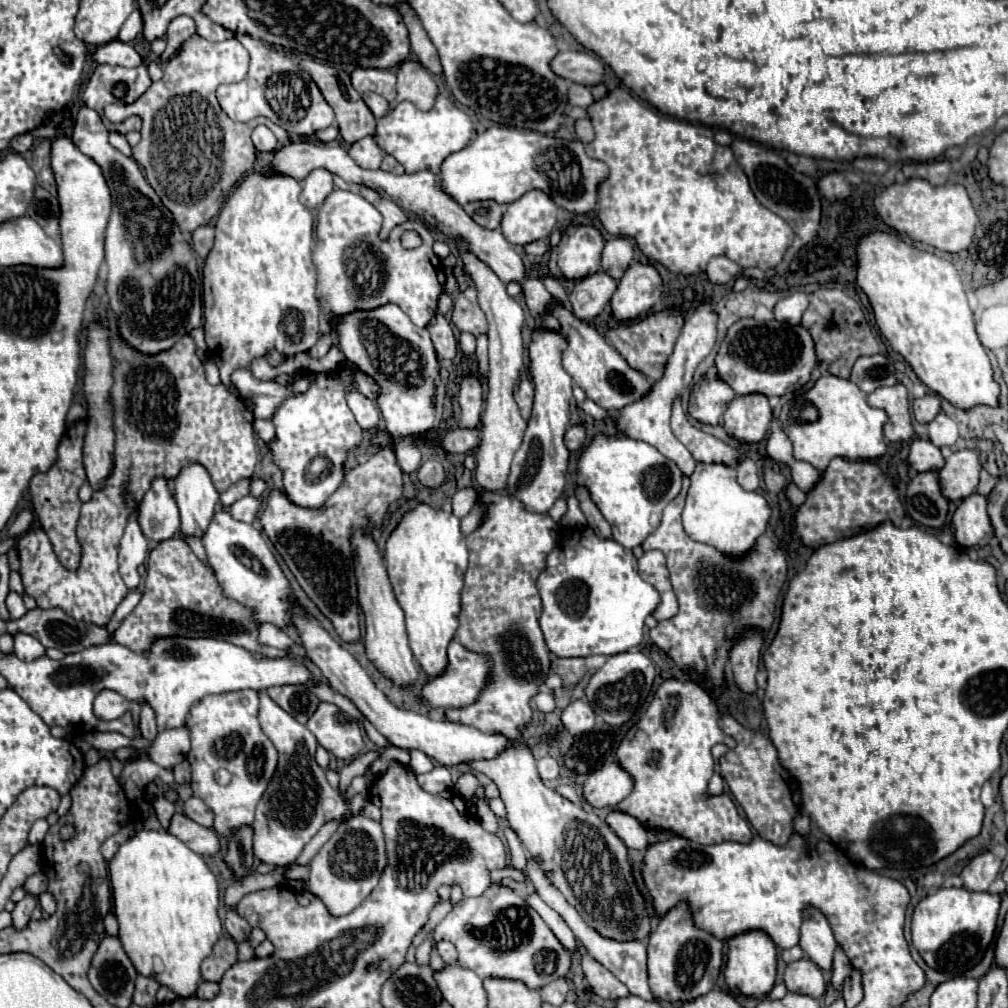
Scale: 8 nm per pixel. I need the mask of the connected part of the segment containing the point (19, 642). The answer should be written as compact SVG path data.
M18 632L14 634L14 654L20 660L34 660L44 654L44 646L34 636Z

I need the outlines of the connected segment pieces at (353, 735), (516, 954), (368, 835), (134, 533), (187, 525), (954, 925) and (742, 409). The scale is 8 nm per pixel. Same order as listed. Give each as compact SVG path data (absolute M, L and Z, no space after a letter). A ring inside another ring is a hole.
M320 702L306 726L316 736L318 744L336 758L354 758L364 748L358 722L350 720L336 704Z
M492 884L482 896L474 898L462 898L452 912L434 928L434 938L450 940L458 950L458 964L462 968L474 970L480 978L514 978L528 984L528 988L542 988L544 984L550 984L552 980L564 978L570 972L572 966L572 954L556 940L554 932L546 926L546 922L540 918L540 914L530 908L524 898L514 894L504 884Z
M358 814L352 816L348 822L342 822L332 834L332 838L312 858L308 890L326 904L332 916L346 916L370 896L370 892L380 880L384 866L386 852L382 824L378 820L366 818L364 814Z
M132 516L130 524L126 526L126 532L120 540L120 556L118 556L120 576L128 588L138 588L138 584L140 584L138 566L144 564L148 552L150 552L148 540L142 536L136 516Z
M200 464L186 466L174 480L174 498L182 520L180 532L188 538L202 538L218 504L218 492L208 472Z
M938 888L934 894L924 896L918 906L914 908L912 916L912 944L924 958L924 962L938 970L946 972L950 976L964 976L968 970L972 970L986 954L994 932L998 924L998 912L1000 912L1000 894L990 892L970 892L966 888Z
M764 394L736 396L724 412L724 428L742 442L760 442L772 422L772 406Z

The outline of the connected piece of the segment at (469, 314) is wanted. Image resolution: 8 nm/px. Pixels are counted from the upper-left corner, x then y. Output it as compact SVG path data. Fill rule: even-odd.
M470 286L458 294L458 298L454 300L452 324L460 332L472 332L474 336L488 330L488 320L486 320L484 312L476 300L476 288Z

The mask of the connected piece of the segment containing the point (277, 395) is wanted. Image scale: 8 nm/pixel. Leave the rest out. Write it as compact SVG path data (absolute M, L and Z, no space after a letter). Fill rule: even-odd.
M238 368L232 374L232 384L238 388L240 396L250 402L254 418L266 418L266 420L272 418L274 410L288 394L304 392L304 386L308 386L312 380L314 376L308 374L304 378L296 378L296 382L290 382L288 386L280 386L276 382L256 380L250 368Z

